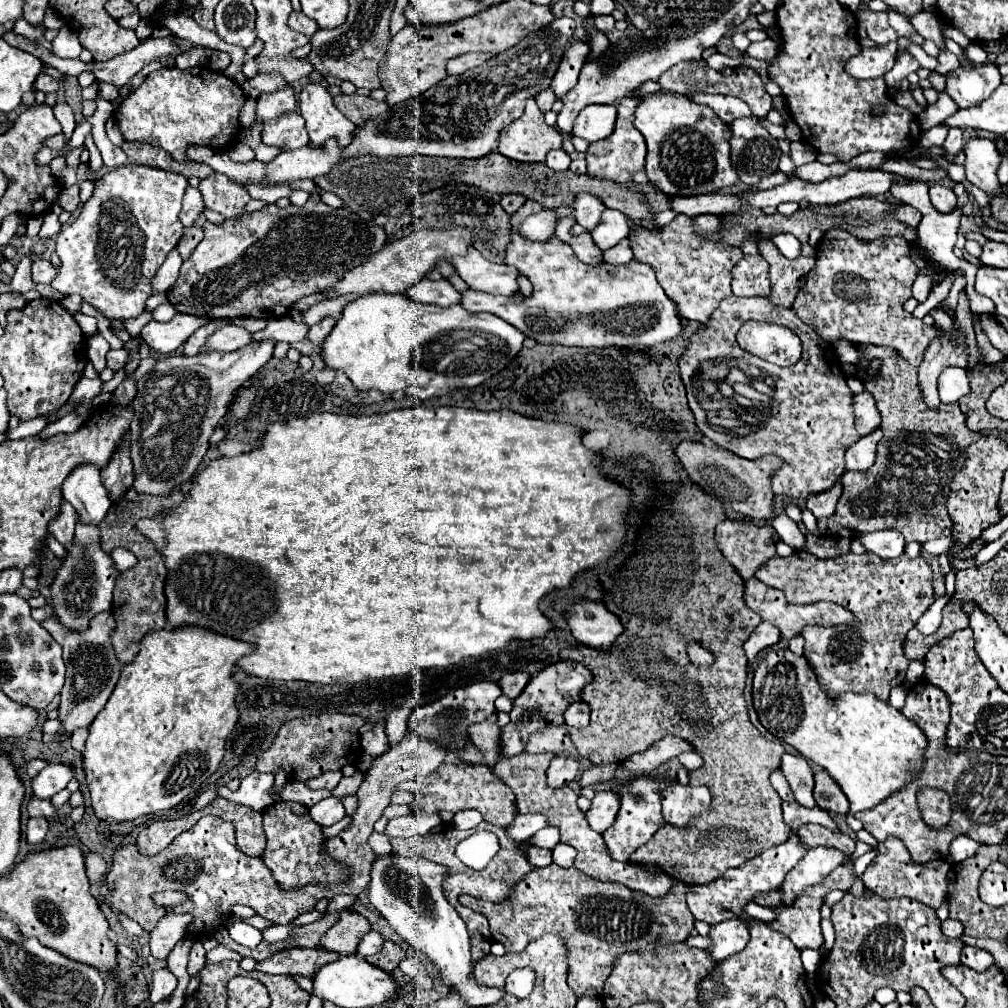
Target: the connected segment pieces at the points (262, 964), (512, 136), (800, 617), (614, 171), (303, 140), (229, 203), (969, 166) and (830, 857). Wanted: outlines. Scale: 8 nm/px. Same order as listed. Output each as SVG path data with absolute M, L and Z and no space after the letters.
M291 947L277 951L269 959L257 961L255 969L263 973L287 973L287 975L303 975L313 979L323 965L337 959L339 959L337 953L325 951L323 947Z
M531 97L527 99L525 113L501 131L497 153L519 163L543 163L545 155L559 149L561 143L563 135L545 123L541 109Z
M747 579L745 581L745 593L743 599L747 607L757 611L763 621L769 621L781 629L783 639L791 639L793 635L801 633L801 627L805 625L821 625L821 627L831 627L831 625L849 625L853 623L853 613L845 611L841 605L829 603L829 601L815 601L809 605L791 605L785 595L773 587L765 587L765 583L757 579Z
M635 97L621 99L621 103L619 103L619 107L617 107L619 113L617 113L615 131L613 131L607 139L589 145L589 149L587 149L587 153L585 153L587 173L589 173L589 175L607 177L607 179L613 179L613 181L617 181L617 183L629 185L629 183L631 183L631 177L645 167L647 147L645 147L643 135L633 127L633 111L635 111L637 103L639 103L639 99L635 99Z
M297 111L265 121L261 135L265 145L277 145L281 149L299 149L309 143L305 121Z
M211 173L209 177L201 179L199 191L203 195L205 207L221 213L227 219L237 219L245 203L251 199L241 185L233 183L223 173Z
M973 137L965 143L965 175L967 179L983 189L987 195L993 195L999 191L999 181L997 181L997 167L999 167L999 151L993 141Z
M815 847L813 851L807 851L801 863L797 863L797 867L793 867L785 875L785 881L779 887L781 905L791 907L807 885L821 883L825 875L829 875L835 867L843 863L843 859L845 855L841 855L841 851L829 851L825 847Z

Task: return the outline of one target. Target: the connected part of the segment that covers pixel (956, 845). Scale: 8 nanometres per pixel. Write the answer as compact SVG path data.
M959 835L959 837L955 837L955 839L951 841L947 859L949 859L949 861L953 861L953 863L957 863L957 861L967 859L969 855L973 855L973 851L975 851L977 847L979 847L979 843L977 843L977 841L973 841L973 839L965 837L965 835Z

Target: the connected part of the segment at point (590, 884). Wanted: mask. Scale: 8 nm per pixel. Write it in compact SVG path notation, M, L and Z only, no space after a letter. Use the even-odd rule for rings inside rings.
M551 863L549 867L529 871L501 903L473 895L461 895L459 903L481 913L489 921L493 939L503 943L507 951L523 951L529 941L557 931L557 935L569 941L569 987L575 995L599 997L617 955L633 953L649 943L673 943L689 937L695 919L685 901L687 893L689 885L673 879L667 895L649 897L621 883L605 883L573 867L563 869Z

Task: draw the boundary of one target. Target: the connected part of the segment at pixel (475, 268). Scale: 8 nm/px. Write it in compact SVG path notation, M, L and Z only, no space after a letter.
M469 249L467 255L457 257L451 263L457 267L461 279L475 291L491 295L515 295L519 291L519 271L515 267L491 263L477 249Z

